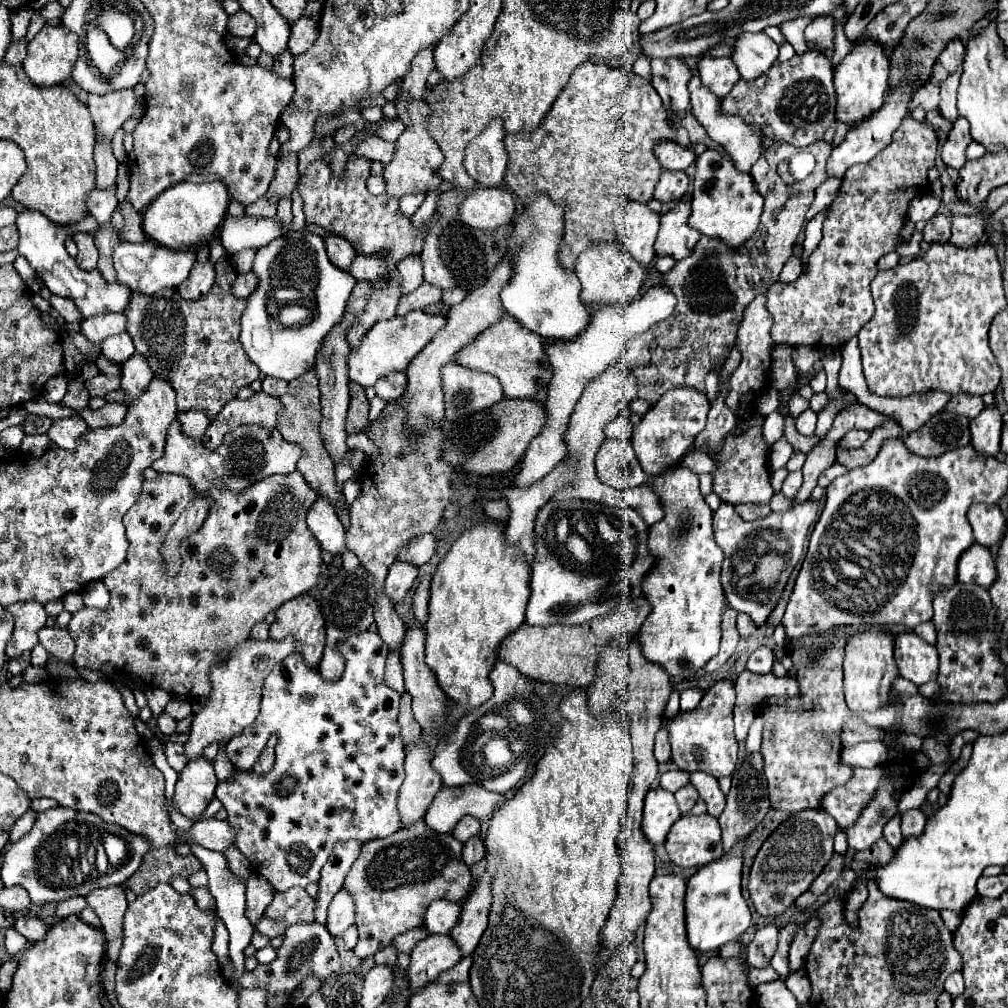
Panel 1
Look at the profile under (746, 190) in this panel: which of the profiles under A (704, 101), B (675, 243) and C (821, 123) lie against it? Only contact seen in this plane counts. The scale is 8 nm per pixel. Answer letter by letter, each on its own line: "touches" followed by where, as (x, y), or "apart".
A: touches (733, 166)
B: touches (689, 216)
C: apart

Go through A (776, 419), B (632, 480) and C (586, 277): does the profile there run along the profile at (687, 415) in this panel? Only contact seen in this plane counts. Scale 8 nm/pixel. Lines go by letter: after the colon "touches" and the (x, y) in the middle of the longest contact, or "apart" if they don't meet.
A: apart
B: touches (639, 463)
C: apart

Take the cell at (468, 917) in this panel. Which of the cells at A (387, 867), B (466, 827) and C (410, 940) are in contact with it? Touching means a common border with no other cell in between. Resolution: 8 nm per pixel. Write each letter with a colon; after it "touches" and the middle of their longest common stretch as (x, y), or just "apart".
A: touches (469, 892)
B: apart
C: apart

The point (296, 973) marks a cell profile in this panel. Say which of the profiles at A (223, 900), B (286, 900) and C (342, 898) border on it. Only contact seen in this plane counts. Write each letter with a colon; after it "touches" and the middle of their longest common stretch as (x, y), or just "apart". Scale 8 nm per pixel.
A: touches (239, 978)
B: touches (299, 922)
C: touches (329, 931)

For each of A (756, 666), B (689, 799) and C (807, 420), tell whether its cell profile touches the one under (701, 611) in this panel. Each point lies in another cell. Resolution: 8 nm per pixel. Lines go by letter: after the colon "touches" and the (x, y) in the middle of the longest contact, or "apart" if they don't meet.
A: apart
B: apart
C: apart

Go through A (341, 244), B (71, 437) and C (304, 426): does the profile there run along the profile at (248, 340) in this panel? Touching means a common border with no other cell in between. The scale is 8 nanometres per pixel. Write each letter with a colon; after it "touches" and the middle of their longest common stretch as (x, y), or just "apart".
A: touches (331, 261)
B: apart
C: touches (301, 374)

